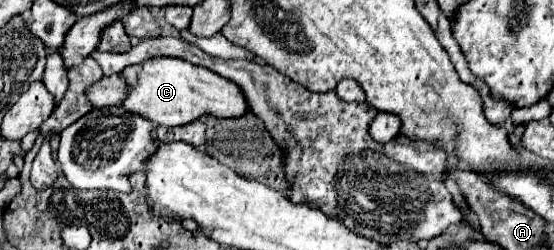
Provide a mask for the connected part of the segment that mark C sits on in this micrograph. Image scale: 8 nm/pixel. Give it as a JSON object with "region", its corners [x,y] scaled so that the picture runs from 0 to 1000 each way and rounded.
{"region":[[[273,228],[258,260],[233,260],[218,284],[229,332],[229,388],[222,396],[222,436],[255,460],[283,500],[316,508],[345,492],[366,460],[388,468],[435,468],[446,444],[446,404],[439,364],[413,316],[388,300],[366,268],[352,268],[330,236],[316,228]]]}

